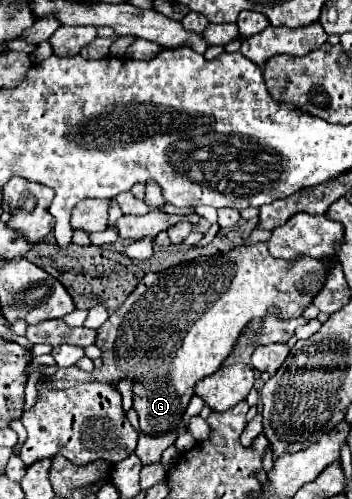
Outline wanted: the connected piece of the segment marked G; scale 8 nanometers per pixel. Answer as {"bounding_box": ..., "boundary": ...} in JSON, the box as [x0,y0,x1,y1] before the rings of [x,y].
{"bounding_box":[44,242,330,434],"boundary":[[[266,242],[236,246],[226,254],[202,256],[192,262],[174,266],[162,274],[146,274],[126,302],[110,314],[110,318],[98,328],[96,346],[102,350],[102,368],[84,372],[76,366],[62,368],[56,374],[44,378],[48,388],[70,388],[82,382],[108,382],[120,380],[132,382],[132,406],[140,416],[140,428],[144,434],[162,434],[180,426],[184,410],[194,396],[194,386],[204,376],[214,374],[224,358],[232,352],[240,332],[252,318],[262,318],[270,306],[280,310],[280,318],[302,316],[312,298],[324,286],[330,264],[310,256],[298,256],[296,260],[278,260],[268,252]]]}

